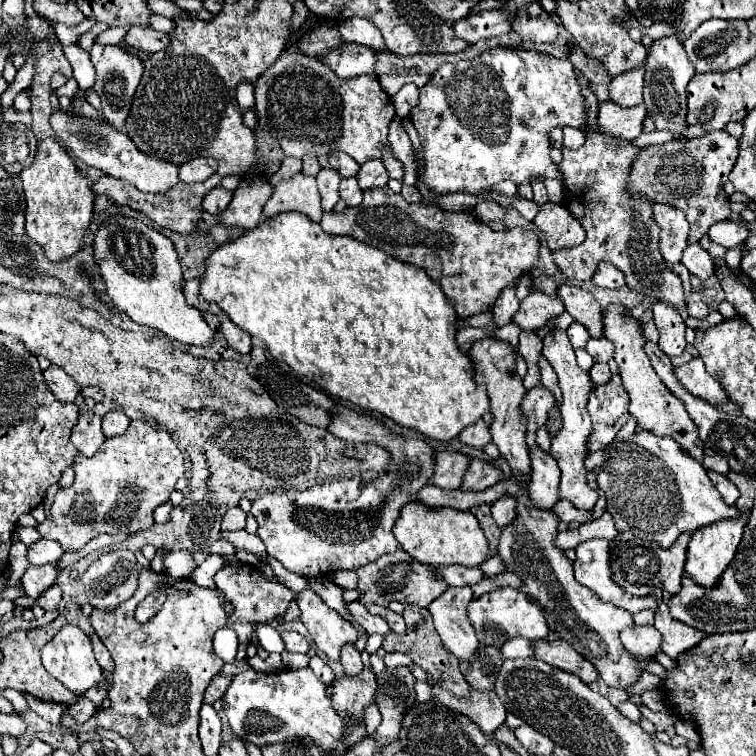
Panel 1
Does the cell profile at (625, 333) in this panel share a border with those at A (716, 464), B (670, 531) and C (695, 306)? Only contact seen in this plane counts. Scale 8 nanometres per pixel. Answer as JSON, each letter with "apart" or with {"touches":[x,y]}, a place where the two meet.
{"A":{"touches":[702,453]},"B":{"touches":[674,440]},"C":"apart"}

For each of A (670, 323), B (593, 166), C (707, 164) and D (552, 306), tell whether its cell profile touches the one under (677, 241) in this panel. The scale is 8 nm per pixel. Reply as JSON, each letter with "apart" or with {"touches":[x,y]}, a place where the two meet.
{"A":"apart","B":{"touches":[659,232]},"C":{"touches":[685,217]},"D":"apart"}

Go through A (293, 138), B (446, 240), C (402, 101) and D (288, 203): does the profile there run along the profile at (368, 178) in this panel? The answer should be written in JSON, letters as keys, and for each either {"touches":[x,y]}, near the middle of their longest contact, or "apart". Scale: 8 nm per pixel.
{"A":{"touches":[370,159]},"B":{"touches":[374,187]},"C":"apart","D":"apart"}

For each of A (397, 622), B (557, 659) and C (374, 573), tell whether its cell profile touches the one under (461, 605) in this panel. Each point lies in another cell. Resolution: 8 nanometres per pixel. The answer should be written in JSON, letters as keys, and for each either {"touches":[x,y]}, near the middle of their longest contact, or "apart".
{"A":"apart","B":"apart","C":{"touches":[438,596]}}

